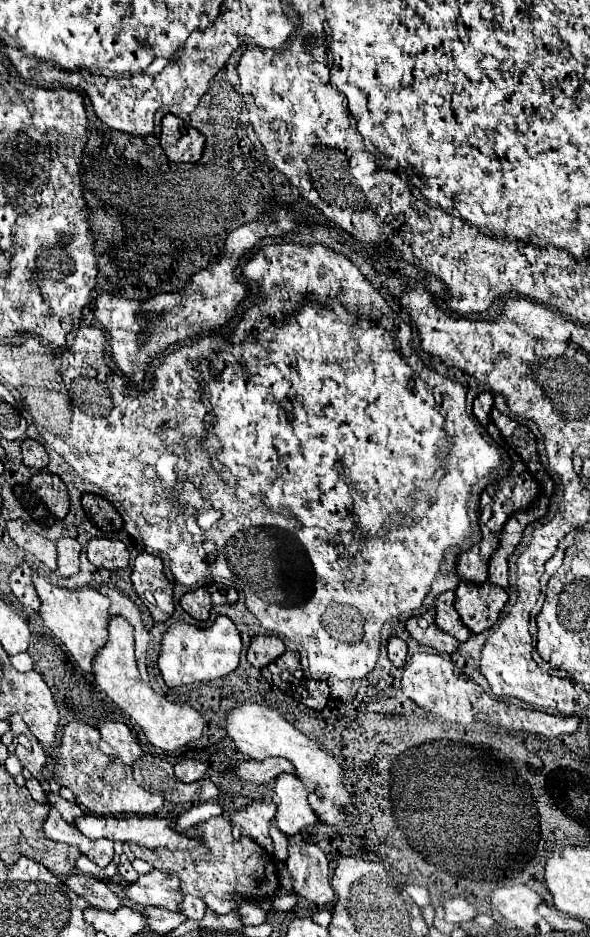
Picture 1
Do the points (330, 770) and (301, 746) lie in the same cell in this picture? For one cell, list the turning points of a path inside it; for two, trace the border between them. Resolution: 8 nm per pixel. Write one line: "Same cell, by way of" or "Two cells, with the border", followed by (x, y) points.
Same cell, by way of (315, 755)

